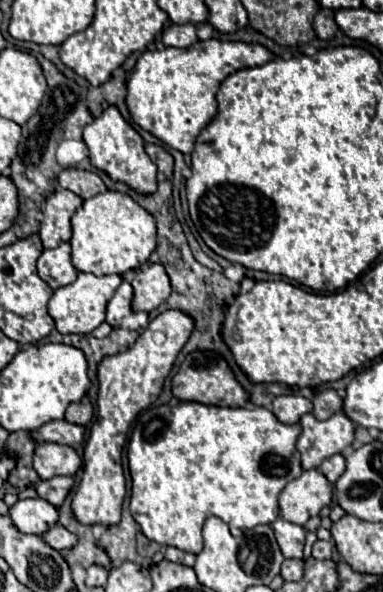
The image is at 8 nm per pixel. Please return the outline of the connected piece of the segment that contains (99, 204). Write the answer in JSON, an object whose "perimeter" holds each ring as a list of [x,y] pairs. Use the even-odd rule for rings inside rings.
{"perimeter":[[[101,192],[81,204],[81,208],[73,214],[71,218],[73,226],[73,236],[69,240],[71,244],[71,260],[77,272],[89,272],[95,276],[105,276],[105,274],[125,274],[127,270],[141,268],[151,252],[155,250],[155,220],[153,216],[143,210],[133,198],[121,192]]]}

